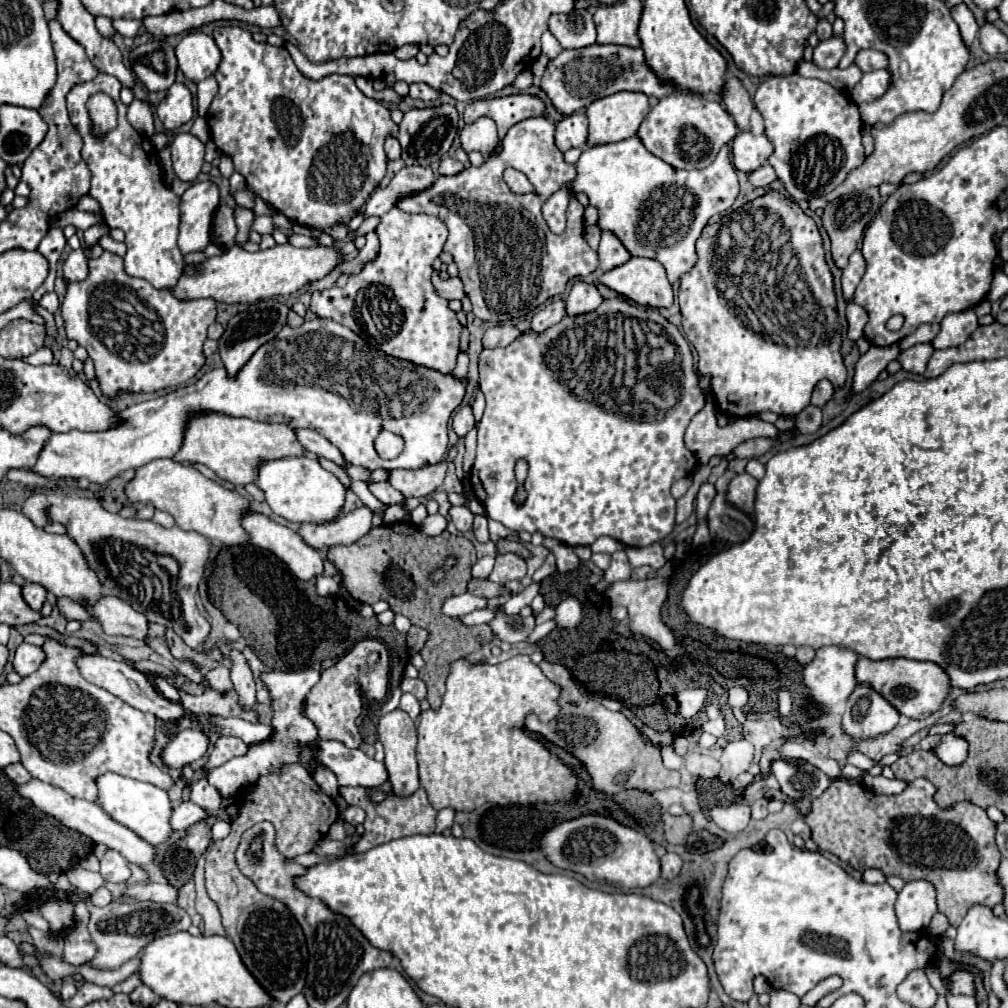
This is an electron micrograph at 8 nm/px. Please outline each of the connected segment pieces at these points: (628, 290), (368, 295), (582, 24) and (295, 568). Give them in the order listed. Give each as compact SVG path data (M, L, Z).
M632 257L628 263L602 273L600 283L648 307L670 307L674 301L672 285L656 259Z
M394 207L380 217L376 233L380 239L376 259L366 263L360 273L350 275L342 289L330 287L312 291L310 309L318 317L334 319L352 329L386 355L440 371L442 375L452 373L462 325L448 307L448 301L442 299L432 285L432 263L446 243L446 225L438 217L412 215Z
M572 11L568 15L552 15L550 31L564 49L582 49L596 43L596 27L592 15L584 11Z
M246 511L244 517L240 519L240 523L242 523L244 531L250 535L252 545L256 545L256 547L260 547L260 549L266 549L266 551L274 553L276 557L280 557L280 559L290 567L290 571L292 571L298 579L308 581L308 579L312 579L312 577L322 575L322 569L324 569L324 557L322 557L322 553L316 551L314 547L306 545L304 539L302 539L296 531L292 531L290 527L280 525L280 523L272 521L270 517L266 517L266 515L262 515L262 513L256 513L256 511Z

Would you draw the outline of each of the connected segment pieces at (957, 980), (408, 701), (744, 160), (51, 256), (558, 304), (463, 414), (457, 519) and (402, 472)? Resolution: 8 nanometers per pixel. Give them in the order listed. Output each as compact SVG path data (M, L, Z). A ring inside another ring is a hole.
M958 971L952 977L952 983L946 985L950 993L964 993L964 995L974 995L974 975L970 971Z
M404 693L404 695L402 695L398 709L406 711L412 719L416 719L416 717L420 715L420 703L418 703L418 699L416 699L412 693Z
M742 131L732 141L732 163L738 171L750 173L764 165L772 155L772 143L766 135L754 135L750 131Z
M52 227L52 229L46 233L46 237L42 239L40 247L38 247L38 251L48 259L50 273L48 273L44 285L32 295L36 301L40 301L40 297L42 297L46 291L52 291L52 289L54 289L56 263L58 263L58 259L60 259L60 253L64 251L64 247L66 247L66 237L64 237L64 233L62 233L62 227Z
M554 297L554 299L546 301L546 305L532 317L532 329L536 333L542 333L542 331L550 329L552 325L556 325L564 315L566 315L564 301L560 297Z
M460 405L456 409L454 419L452 419L452 427L454 427L456 435L458 437L464 437L474 427L474 423L476 423L476 419L472 415L472 405Z
M450 507L450 517L452 517L452 523L456 525L458 531L468 531L472 529L472 521L474 521L474 515L468 507Z
M446 463L428 465L428 469L396 469L390 473L390 485L398 489L406 499L408 497L428 497L432 495L442 483L446 475Z

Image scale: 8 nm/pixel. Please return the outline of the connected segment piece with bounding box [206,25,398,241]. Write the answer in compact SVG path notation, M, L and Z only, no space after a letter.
M228 25L228 27L216 27L212 33L222 61L214 73L216 81L218 81L218 93L208 109L208 125L210 125L210 137L214 141L214 145L232 157L234 167L238 173L244 175L246 183L252 187L252 191L256 195L260 195L274 211L284 213L290 221L300 223L300 225L310 225L310 227L320 227L324 229L328 235L332 235L336 241L342 241L348 235L348 227L344 223L348 223L358 211L360 207L366 203L366 199L370 197L370 193L378 187L378 183L382 181L382 177L386 175L386 153L384 153L384 139L388 135L398 135L398 125L390 119L390 111L376 99L366 97L354 83L352 77L340 77L340 75L332 75L332 77L324 77L324 81L304 81L304 77L300 77L300 71L296 69L296 65L292 65L292 57L286 51L286 47L274 47L270 43L256 43L252 39L252 33L248 29L240 29L236 25Z

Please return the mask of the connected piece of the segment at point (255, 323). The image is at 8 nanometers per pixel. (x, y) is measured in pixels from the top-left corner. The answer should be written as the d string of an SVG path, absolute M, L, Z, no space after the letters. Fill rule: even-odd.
M264 299L258 301L254 305L248 305L244 311L236 313L228 325L224 335L218 341L218 349L220 349L220 359L226 367L228 377L236 377L236 373L248 363L248 359L256 353L256 349L268 341L272 341L276 337L276 333L282 329L284 319L286 319L288 307L284 303L278 303L276 299Z

